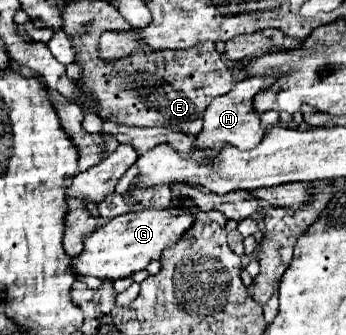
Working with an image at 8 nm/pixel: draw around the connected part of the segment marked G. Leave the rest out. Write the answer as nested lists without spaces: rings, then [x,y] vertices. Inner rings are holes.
[[[170,204],[168,208],[142,208],[110,220],[84,238],[84,252],[72,260],[74,274],[118,280],[144,270],[152,260],[160,260],[162,252],[174,246],[184,232],[192,228],[194,218],[188,214],[182,204]]]

